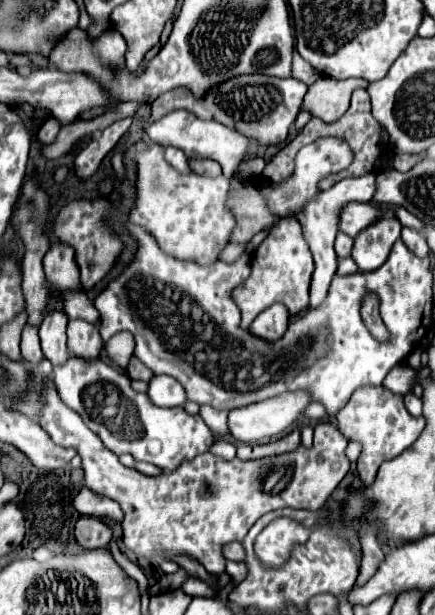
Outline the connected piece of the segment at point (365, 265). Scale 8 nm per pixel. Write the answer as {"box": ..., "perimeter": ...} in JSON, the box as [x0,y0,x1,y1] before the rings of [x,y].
{"box":[353,212,401,270],"perimeter":[[[385,212],[385,216],[373,226],[365,228],[353,246],[353,260],[359,270],[377,270],[385,264],[391,246],[401,236],[401,224],[393,218],[393,212]]]}

